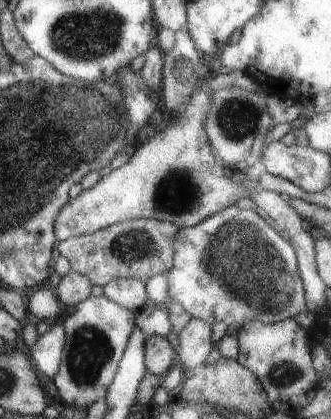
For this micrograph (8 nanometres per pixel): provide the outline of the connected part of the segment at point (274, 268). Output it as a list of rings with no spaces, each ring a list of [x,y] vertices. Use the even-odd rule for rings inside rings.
[[[230,204],[196,226],[178,230],[171,248],[171,264],[166,274],[167,298],[178,302],[191,318],[211,325],[220,321],[226,325],[249,321],[276,323],[292,318],[305,308],[303,286],[288,240],[272,230],[254,208],[242,210]]]

